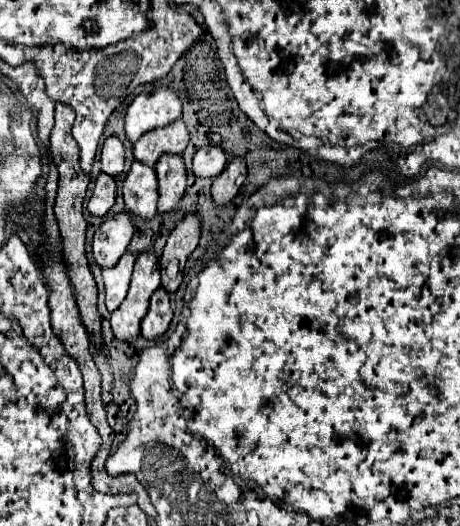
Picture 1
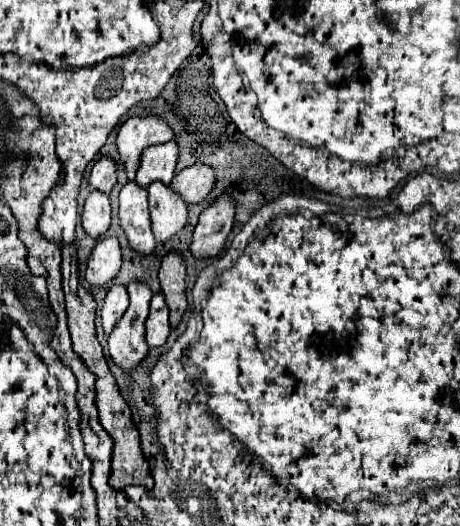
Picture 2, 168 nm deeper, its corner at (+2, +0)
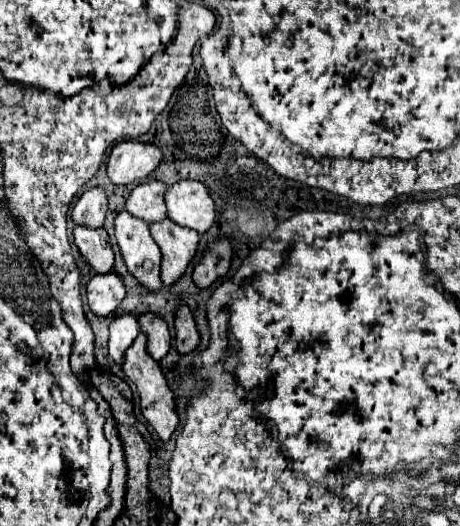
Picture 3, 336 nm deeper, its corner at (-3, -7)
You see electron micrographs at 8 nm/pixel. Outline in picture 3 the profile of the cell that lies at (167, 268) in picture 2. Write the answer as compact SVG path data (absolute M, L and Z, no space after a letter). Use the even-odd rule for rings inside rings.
M182 304L176 314L176 350L178 354L190 354L196 350L198 342L200 342L200 334L196 330L194 318L188 306Z

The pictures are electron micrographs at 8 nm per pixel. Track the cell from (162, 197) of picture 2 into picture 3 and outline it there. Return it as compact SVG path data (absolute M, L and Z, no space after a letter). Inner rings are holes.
M162 220L150 226L152 238L162 250L162 282L166 288L176 284L188 270L192 258L198 252L200 236L172 220Z

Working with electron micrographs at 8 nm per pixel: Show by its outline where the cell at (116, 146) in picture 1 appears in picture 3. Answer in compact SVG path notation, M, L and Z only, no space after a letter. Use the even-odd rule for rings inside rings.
M92 188L80 196L72 210L72 222L86 228L104 226L104 216L108 210L108 198L104 188Z

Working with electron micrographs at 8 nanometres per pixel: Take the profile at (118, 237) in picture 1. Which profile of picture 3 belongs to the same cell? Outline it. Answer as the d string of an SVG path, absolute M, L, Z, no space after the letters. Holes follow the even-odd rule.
M114 272L106 276L94 276L86 286L86 296L90 310L96 316L106 318L114 314L118 304L124 300L124 284Z

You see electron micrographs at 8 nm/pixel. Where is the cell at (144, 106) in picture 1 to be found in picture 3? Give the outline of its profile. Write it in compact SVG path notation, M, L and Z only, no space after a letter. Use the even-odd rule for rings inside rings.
M124 140L112 148L106 164L106 174L112 184L122 186L146 178L160 164L160 158L160 148L146 142Z

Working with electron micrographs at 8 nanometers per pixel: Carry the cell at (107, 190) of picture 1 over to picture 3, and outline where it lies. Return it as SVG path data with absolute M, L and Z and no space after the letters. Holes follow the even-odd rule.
M84 226L74 228L74 244L92 274L108 274L114 268L114 252L108 244L108 234L104 228L92 230Z

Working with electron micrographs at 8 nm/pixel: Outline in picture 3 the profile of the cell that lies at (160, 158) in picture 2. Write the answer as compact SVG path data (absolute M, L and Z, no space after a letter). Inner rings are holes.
M152 180L148 184L138 184L128 202L126 202L126 212L134 218L142 218L148 224L160 222L166 218L166 206L164 206L164 192L166 184Z

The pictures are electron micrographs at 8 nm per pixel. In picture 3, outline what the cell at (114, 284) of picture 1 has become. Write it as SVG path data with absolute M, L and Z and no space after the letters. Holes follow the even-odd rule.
M118 316L110 324L110 340L108 340L108 354L120 366L124 362L124 354L134 342L136 334L140 332L136 316Z

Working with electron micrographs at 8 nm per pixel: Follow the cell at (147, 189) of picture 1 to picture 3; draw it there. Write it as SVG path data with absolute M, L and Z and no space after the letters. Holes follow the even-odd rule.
M126 210L116 216L116 242L122 250L122 258L128 272L150 292L162 288L160 282L160 260L162 254L158 244L150 236L148 224L132 218Z

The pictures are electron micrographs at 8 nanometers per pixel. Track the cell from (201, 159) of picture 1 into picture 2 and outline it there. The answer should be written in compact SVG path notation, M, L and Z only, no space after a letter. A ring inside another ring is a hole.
M195 163L177 173L171 181L171 187L185 199L185 203L201 203L211 193L213 183L215 171L205 163Z

